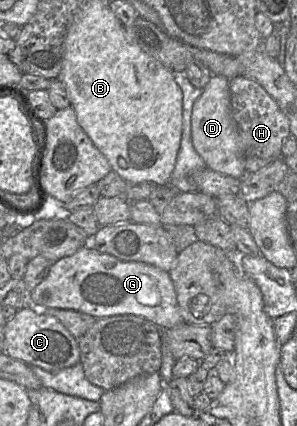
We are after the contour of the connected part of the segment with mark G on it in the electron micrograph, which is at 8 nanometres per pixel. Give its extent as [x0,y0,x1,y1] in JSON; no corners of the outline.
[28,247,184,329]

